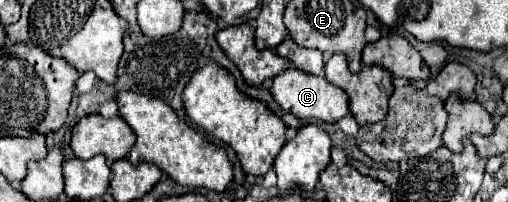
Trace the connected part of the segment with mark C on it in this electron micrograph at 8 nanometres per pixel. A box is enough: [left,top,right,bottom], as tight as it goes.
[270,68,350,122]

